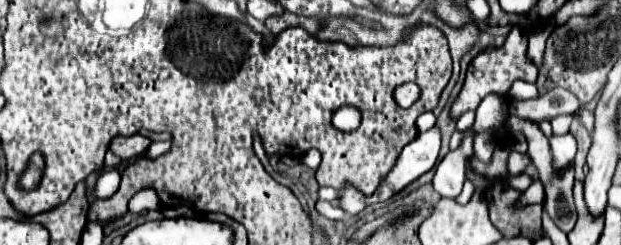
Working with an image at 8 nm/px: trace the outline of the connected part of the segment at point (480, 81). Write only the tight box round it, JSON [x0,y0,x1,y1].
[451,26,535,121]

